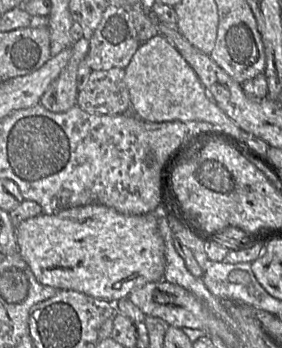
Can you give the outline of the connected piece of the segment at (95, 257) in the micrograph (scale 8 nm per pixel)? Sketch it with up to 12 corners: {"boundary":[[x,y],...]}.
{"boundary":[[101,204],[29,218],[43,285],[117,302],[166,269],[159,215]]}

